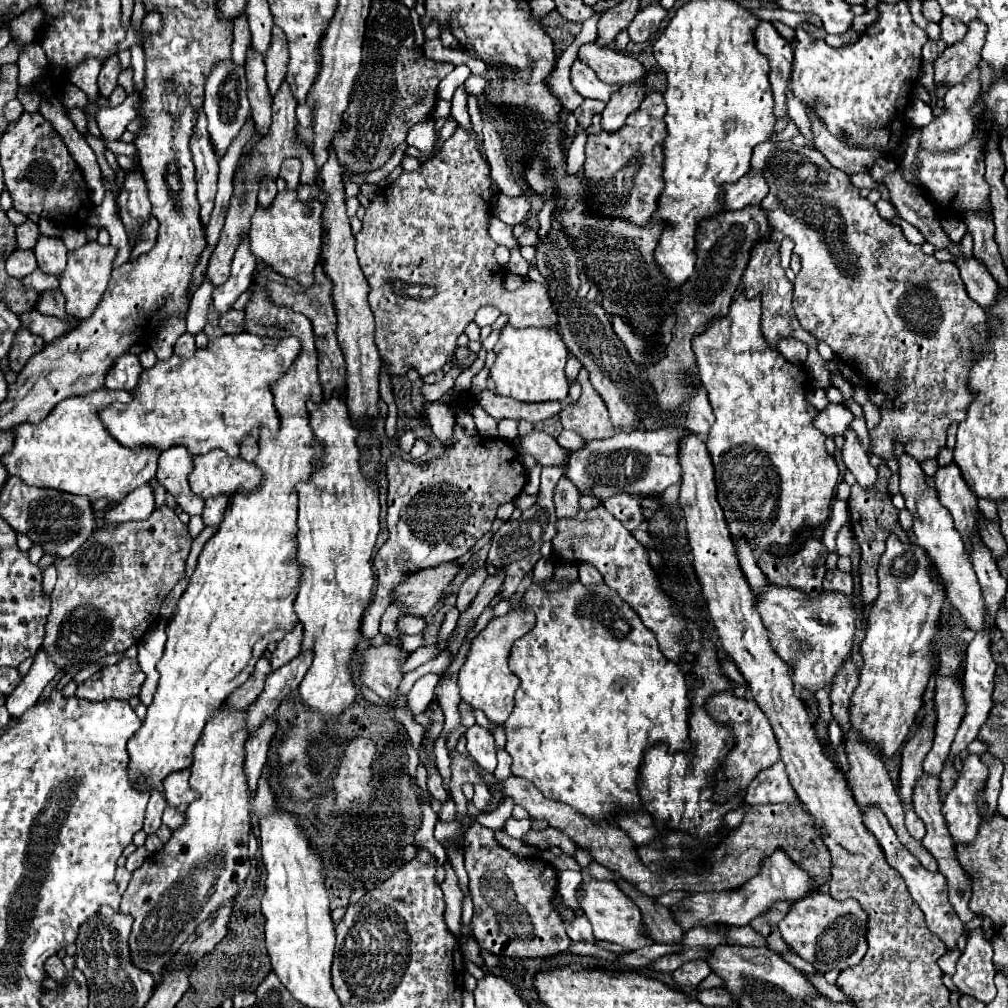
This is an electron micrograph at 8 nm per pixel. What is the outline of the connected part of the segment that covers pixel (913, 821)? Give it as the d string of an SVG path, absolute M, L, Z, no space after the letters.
M913 809L905 813L905 825L907 825L909 833L911 833L915 839L919 839L919 841L921 841L921 839L925 837L925 833L927 833L925 823L917 817L917 813L913 813Z

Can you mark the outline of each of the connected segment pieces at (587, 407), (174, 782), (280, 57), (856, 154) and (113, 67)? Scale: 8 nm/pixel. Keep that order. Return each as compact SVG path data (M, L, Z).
M581 367L579 375L577 375L577 381L581 383L583 393L581 393L577 403L565 407L559 413L563 427L579 433L585 441L611 437L615 431L609 425L609 415L607 415L605 403L601 401L599 393L593 389L593 385L589 381L587 369Z
M183 769L183 771L175 771L175 773L165 777L163 787L165 787L167 805L171 805L171 807L187 805L187 803L191 803L197 797L197 793L191 793L189 775L191 775L189 769Z
M275 25L273 27L273 37L271 45L265 53L265 67L267 67L267 87L269 93L275 95L285 73L287 73L287 61L289 61L289 51L287 51L287 37L285 33Z
M809 113L809 119L815 135L815 147L827 157L831 165L845 171L847 175L871 169L877 157L875 149L849 149L841 141L837 141L813 113Z
M109 57L109 61L105 61L105 65L99 73L99 93L101 93L101 97L111 95L111 91L117 87L119 73L121 73L119 57Z

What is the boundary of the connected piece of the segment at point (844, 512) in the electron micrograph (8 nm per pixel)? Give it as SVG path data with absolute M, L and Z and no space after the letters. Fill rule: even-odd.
M834 499L831 515L823 527L822 541L829 553L836 552L836 537L840 529L849 523L849 508L847 502Z

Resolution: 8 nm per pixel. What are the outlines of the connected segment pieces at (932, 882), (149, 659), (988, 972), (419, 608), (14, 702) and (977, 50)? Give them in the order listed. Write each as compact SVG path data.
M869 805L863 813L863 823L865 827L871 829L871 833L875 835L875 839L879 841L885 857L887 857L887 863L901 873L901 877L905 879L907 883L907 889L911 893L911 897L915 899L915 903L921 907L921 911L925 913L925 919L927 919L927 927L947 945L947 949L955 949L957 947L957 939L963 935L963 923L961 919L957 917L957 913L953 911L953 907L949 905L949 899L947 899L947 881L941 873L929 873L925 867L919 865L919 861L901 845L901 841L897 839L897 833L893 831L893 827L889 825L885 813L879 809L879 805Z
M157 621L157 625L153 625L153 629L143 637L143 641L137 645L139 649L139 665L141 669L147 673L147 683L143 685L141 693L139 693L139 699L145 707L151 705L153 701L153 695L155 695L155 689L157 689L157 683L159 683L159 671L157 671L157 661L161 659L163 655L163 645L165 645L165 621Z
M975 929L967 939L965 953L957 961L953 983L959 989L959 993L989 1003L997 995L993 977L995 977L995 965L993 965L991 943L983 939L981 929Z
M447 563L437 565L433 569L425 569L421 573L413 573L413 577L405 581L405 585L397 585L395 601L409 605L409 615L427 617L457 571L459 567L455 563Z
M37 651L35 655L35 663L29 669L29 673L23 677L21 685L7 697L7 711L11 717L21 717L25 713L25 709L31 709L41 691L45 689L45 685L59 673L57 665L53 665L53 661L49 661L49 657L45 657L43 651Z
M971 21L965 41L961 45L951 45L935 61L935 87L955 87L967 79L967 75L979 65L981 49L985 45L987 25L981 21Z

